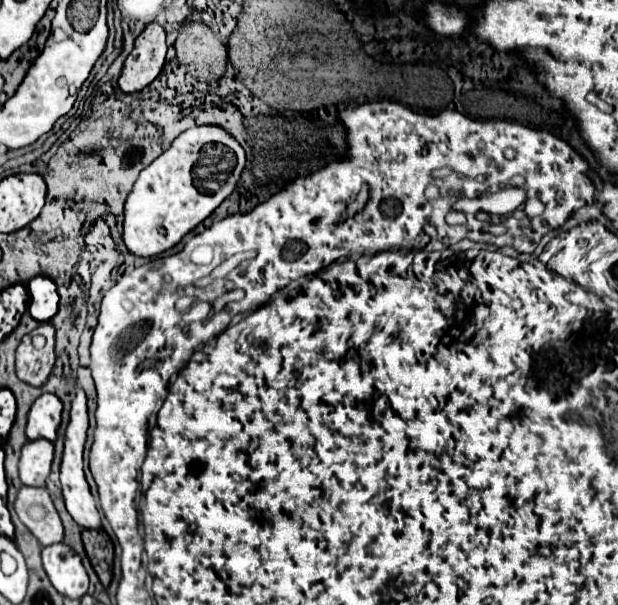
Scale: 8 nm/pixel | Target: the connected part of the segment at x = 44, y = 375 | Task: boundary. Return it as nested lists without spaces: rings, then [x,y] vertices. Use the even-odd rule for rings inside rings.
[[[42,323],[38,329],[24,335],[16,351],[16,373],[24,383],[32,387],[42,387],[48,381],[54,363],[56,363],[54,327],[50,323]],[[38,333],[46,337],[46,347],[40,351],[36,351],[32,345],[32,337]]]

